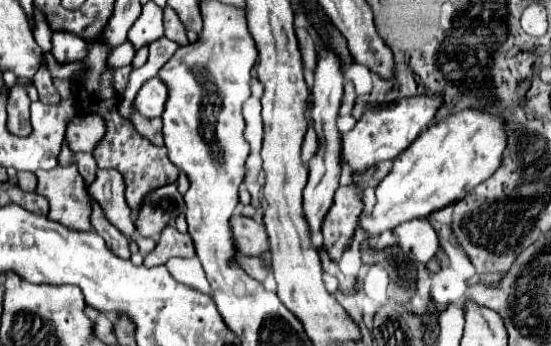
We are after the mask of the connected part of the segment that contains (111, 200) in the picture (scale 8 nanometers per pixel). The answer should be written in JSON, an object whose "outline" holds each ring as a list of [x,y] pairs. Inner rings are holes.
{"outline":[[[98,170],[96,180],[88,188],[88,192],[98,200],[102,210],[106,212],[106,218],[122,232],[122,234],[134,234],[134,222],[130,218],[132,210],[126,206],[124,200],[124,180],[122,174],[116,170]]]}

